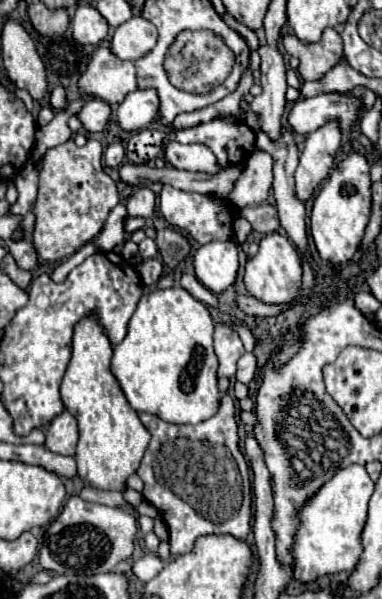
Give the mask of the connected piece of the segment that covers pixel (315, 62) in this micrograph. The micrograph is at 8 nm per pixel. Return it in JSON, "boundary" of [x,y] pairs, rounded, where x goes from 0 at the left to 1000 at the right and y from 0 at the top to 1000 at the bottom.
{"boundary":[[[856,47],[840,70],[825,73],[788,73],[767,57],[741,60],[741,80],[757,93],[788,100],[783,127],[793,134],[840,130],[840,124],[866,117],[898,93],[898,67],[872,47]]]}

